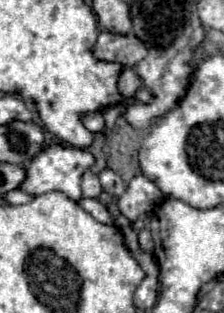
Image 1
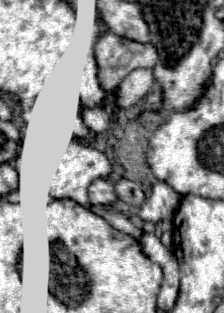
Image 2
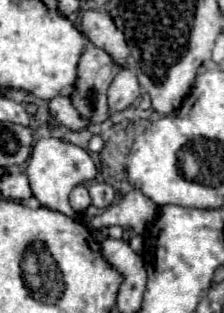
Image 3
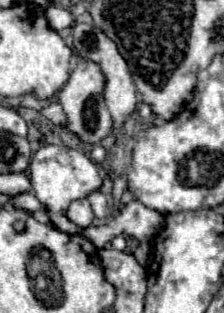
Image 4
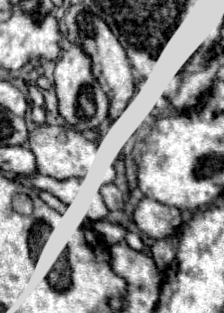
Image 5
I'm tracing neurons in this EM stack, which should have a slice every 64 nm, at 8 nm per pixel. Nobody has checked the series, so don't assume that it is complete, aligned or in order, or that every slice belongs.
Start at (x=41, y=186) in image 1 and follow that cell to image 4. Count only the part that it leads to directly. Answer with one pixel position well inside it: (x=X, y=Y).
(x=58, y=175)

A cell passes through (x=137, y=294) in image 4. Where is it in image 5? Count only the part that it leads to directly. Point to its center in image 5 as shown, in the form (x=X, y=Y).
(x=137, y=268)

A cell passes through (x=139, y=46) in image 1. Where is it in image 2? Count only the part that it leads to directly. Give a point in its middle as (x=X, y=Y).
(x=118, y=58)

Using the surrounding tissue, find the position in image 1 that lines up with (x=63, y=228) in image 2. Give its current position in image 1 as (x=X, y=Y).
(x=54, y=227)

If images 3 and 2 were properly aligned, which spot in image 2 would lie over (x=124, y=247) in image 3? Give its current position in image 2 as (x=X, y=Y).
(x=157, y=245)

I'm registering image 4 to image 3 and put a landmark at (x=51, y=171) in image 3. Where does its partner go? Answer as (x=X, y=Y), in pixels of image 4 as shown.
(x=51, y=181)

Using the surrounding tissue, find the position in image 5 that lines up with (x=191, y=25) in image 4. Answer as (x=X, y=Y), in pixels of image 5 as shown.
(x=187, y=0)

